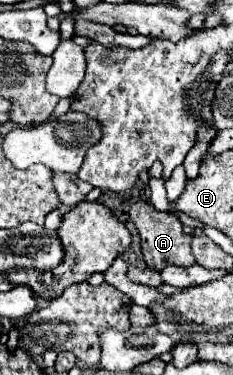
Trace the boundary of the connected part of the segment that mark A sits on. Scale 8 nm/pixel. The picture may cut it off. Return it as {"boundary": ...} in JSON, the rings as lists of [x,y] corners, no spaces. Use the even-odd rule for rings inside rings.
{"boundary":[[[138,201],[130,207],[128,211],[130,221],[136,225],[140,239],[142,239],[142,257],[148,267],[154,267],[156,271],[162,271],[166,265],[180,265],[180,267],[190,267],[194,265],[194,253],[192,253],[192,235],[186,235],[182,231],[182,223],[178,215],[172,213],[162,213],[154,209],[154,205],[146,201]]]}

